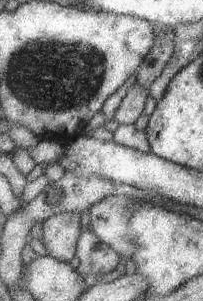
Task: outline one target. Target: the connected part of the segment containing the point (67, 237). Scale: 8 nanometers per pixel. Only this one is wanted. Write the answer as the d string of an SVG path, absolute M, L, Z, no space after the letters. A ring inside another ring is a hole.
M59 213L44 222L45 246L49 255L66 263L71 262L76 255L76 246L82 231L81 213Z

